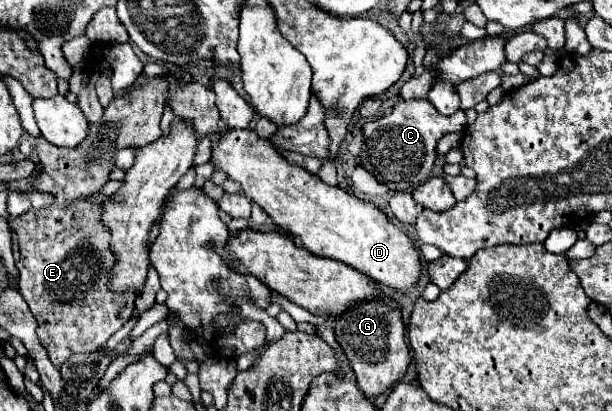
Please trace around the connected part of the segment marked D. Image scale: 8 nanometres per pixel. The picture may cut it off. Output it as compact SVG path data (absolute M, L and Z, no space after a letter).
M229 129L211 149L213 167L217 171L223 171L227 179L241 185L241 191L247 199L255 201L259 207L265 209L265 213L273 219L275 225L279 225L285 233L291 233L293 237L301 239L303 247L319 257L337 259L367 277L389 285L399 291L407 291L415 287L421 267L419 267L419 253L413 249L411 239L393 223L387 221L387 215L379 211L373 203L363 201L339 187L325 185L317 175L305 173L305 169L297 169L297 165L289 165L277 151L273 151L273 145L265 139L259 139L253 129Z

